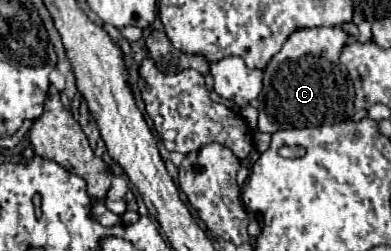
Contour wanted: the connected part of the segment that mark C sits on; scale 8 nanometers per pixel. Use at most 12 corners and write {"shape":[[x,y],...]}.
{"shape":[[341,27],[297,29],[265,67],[263,133],[347,121]]}

